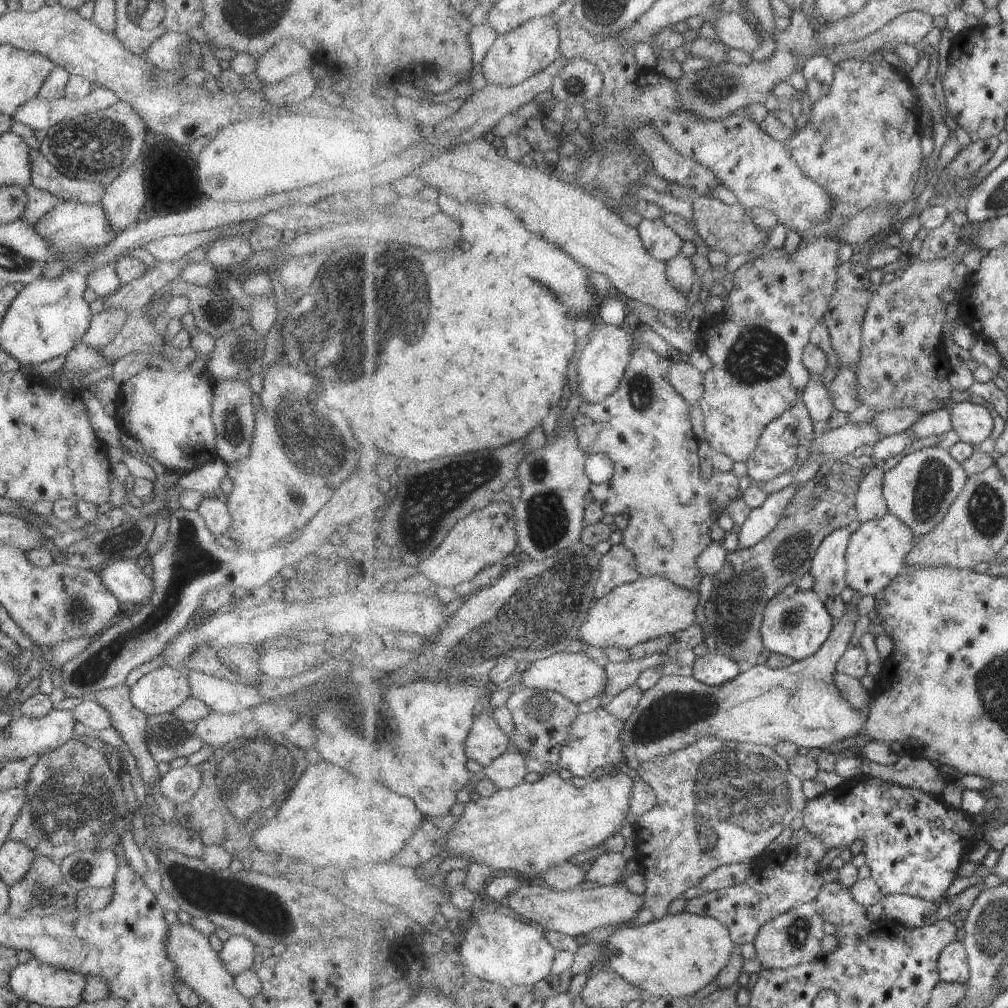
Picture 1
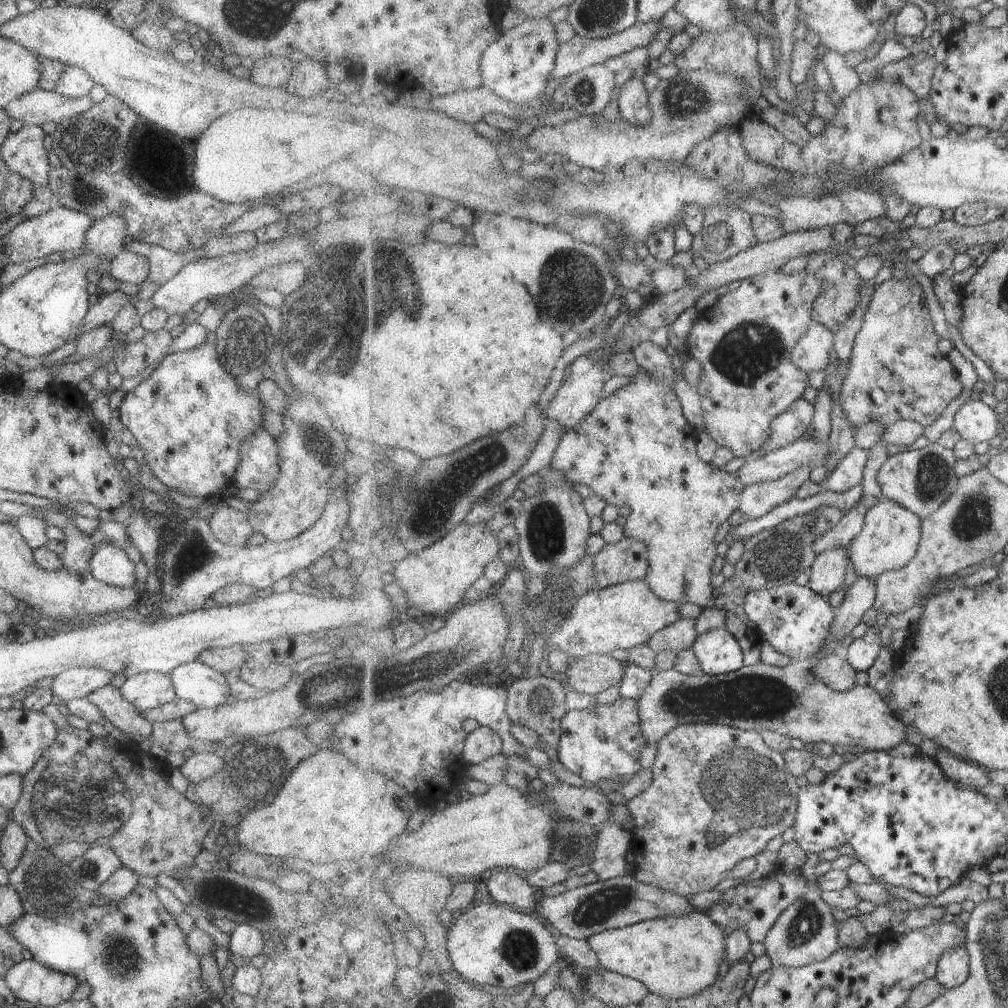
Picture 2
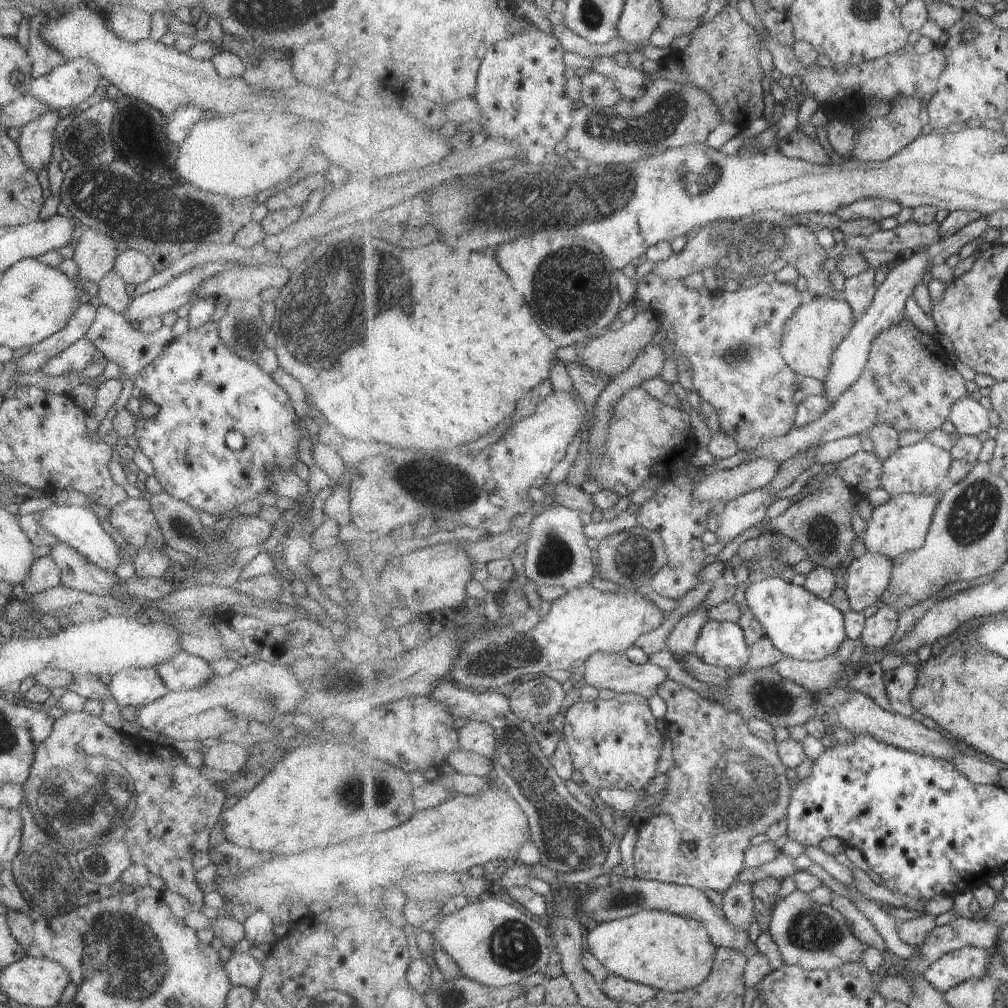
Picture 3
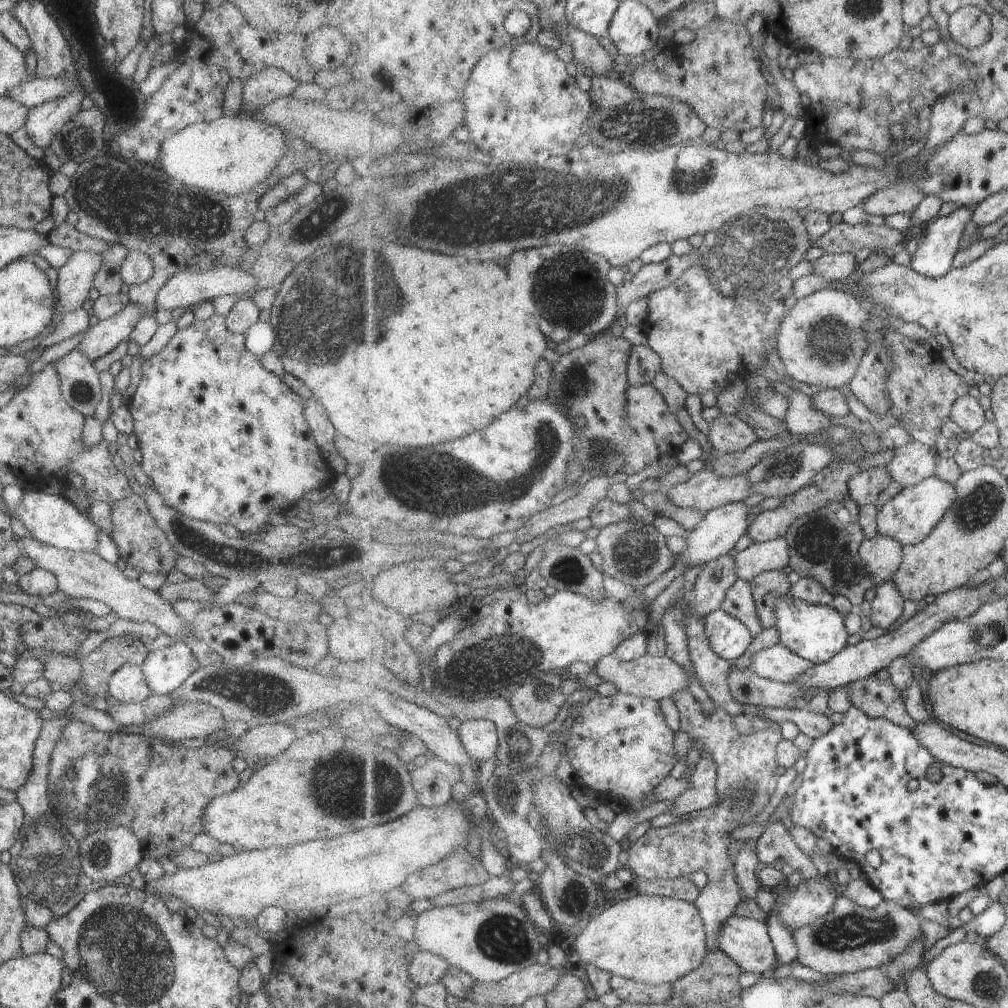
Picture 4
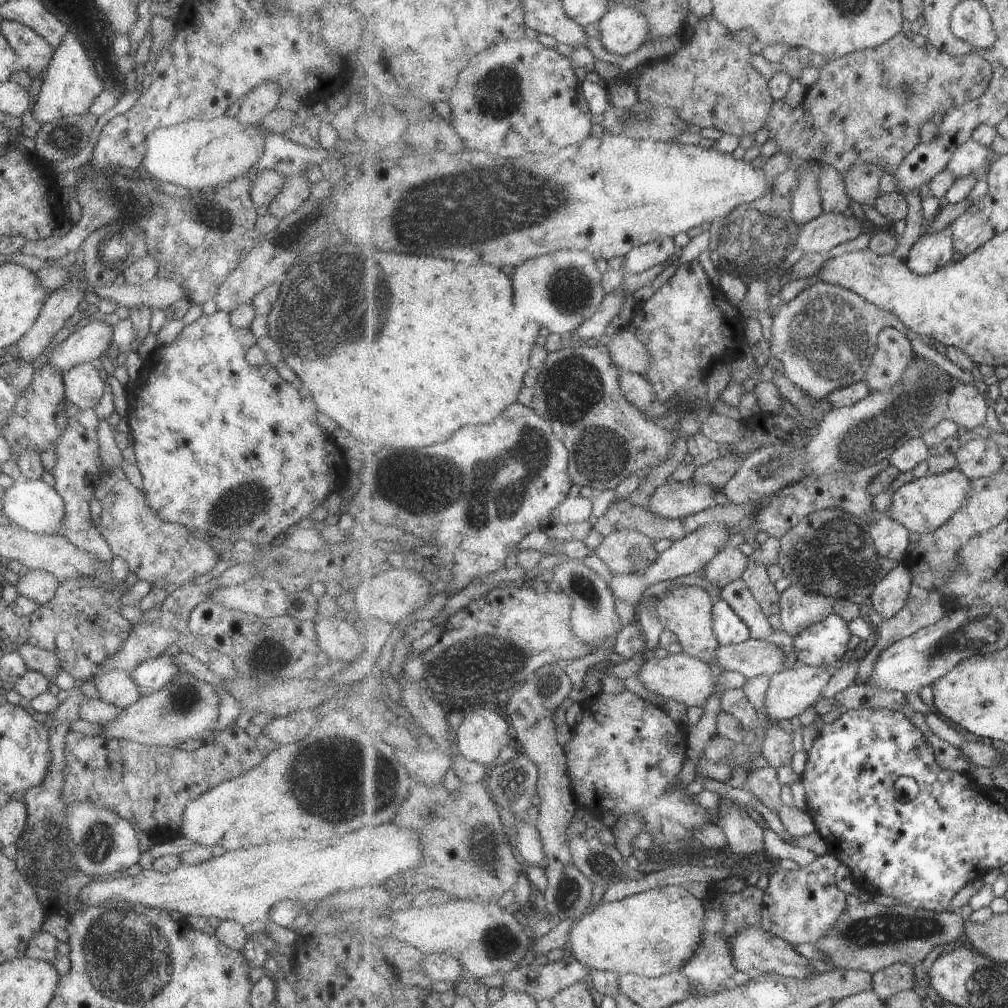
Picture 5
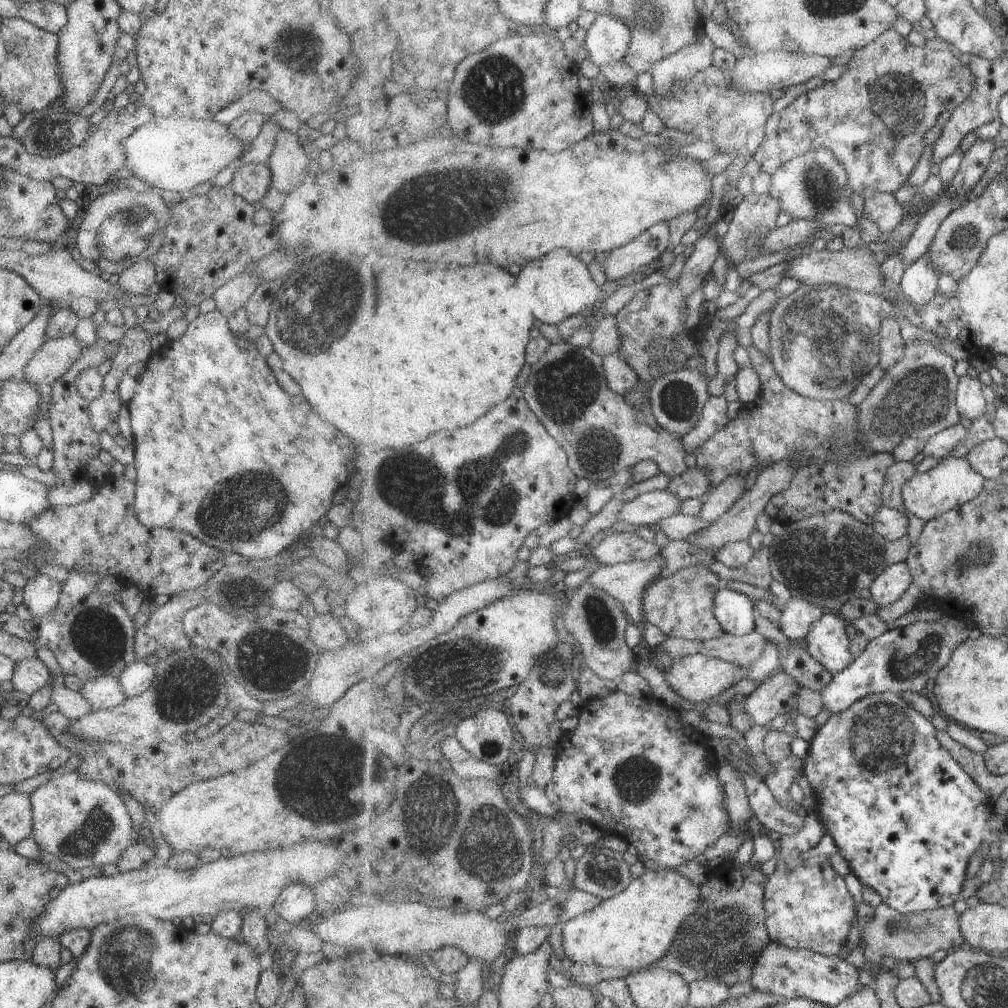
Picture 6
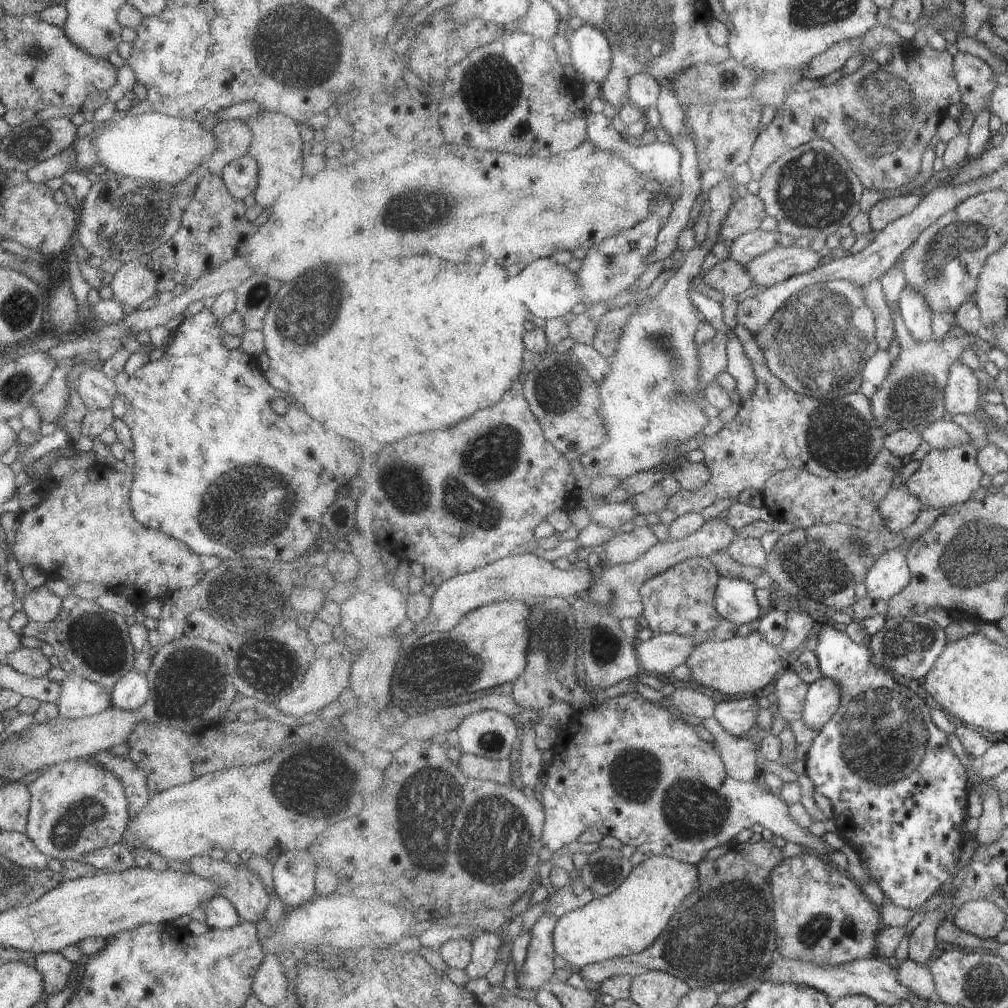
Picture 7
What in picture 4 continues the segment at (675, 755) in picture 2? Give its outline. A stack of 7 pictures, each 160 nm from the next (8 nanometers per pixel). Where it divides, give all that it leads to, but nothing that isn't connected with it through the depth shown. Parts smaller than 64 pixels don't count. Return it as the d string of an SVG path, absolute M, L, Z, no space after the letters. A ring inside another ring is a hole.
M690 690L679 692L671 698L680 713L680 729L687 733L692 741L693 748L699 750L700 755L711 754L711 758L717 764L717 796L719 796L719 806L711 806L701 811L694 811L689 820L681 820L675 824L663 828L649 829L640 839L626 848L629 857L627 868L634 876L652 880L679 880L679 876L689 879L695 876L695 872L702 870L708 877L707 886L700 892L698 899L694 902L700 911L702 920L706 924L707 950L721 950L719 946L719 932L727 918L736 915L737 908L743 899L743 890L739 888L736 872L733 872L733 858L729 856L729 844L734 840L729 836L737 828L743 825L750 825L757 814L763 814L763 808L773 800L773 794L777 790L777 780L779 774L778 766L778 745L783 739L782 723L775 720L767 720L765 716L762 720L767 722L765 730L757 731L751 735L743 736L735 728L735 717L725 712L721 706L715 704L715 710L711 716L703 712L702 705L693 697Z

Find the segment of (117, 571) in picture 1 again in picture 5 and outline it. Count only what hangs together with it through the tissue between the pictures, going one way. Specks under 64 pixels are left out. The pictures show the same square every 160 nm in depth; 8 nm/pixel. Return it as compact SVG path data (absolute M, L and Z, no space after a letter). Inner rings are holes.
M16 479L11 486L3 488L1 497L3 519L17 527L34 534L59 535L63 520L63 502L60 495L51 486L39 480Z

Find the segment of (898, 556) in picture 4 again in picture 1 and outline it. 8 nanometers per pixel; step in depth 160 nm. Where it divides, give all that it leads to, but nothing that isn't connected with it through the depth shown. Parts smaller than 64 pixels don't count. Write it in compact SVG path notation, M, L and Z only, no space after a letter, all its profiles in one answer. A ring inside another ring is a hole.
M855 609L854 612L846 613L846 615L839 621L835 621L834 629L831 631L829 640L818 650L813 656L807 657L800 661L795 661L791 666L787 668L772 669L767 665L754 666L748 671L741 672L735 680L726 682L718 687L710 687L709 685L703 684L693 677L682 677L682 676L663 676L662 679L657 683L654 689L648 690L639 703L638 710L624 721L624 727L622 728L622 743L625 745L625 756L628 760L637 760L640 764L654 761L657 757L667 756L672 752L678 751L679 749L687 748L688 746L694 745L698 740L704 738L719 739L721 741L735 741L736 743L749 743L752 745L765 745L766 747L775 748L779 743L790 742L796 744L799 748L818 748L819 750L830 747L830 744L840 743L842 740L848 739L849 737L858 735L861 731L866 730L866 722L869 720L870 708L875 700L875 694L870 694L868 699L868 706L863 711L856 711L851 702L842 695L842 692L838 689L838 685L835 682L834 676L836 675L837 663L842 659L842 656L847 652L847 649L851 646L851 638L853 638L853 632L855 628L855 622L859 618L859 614Z

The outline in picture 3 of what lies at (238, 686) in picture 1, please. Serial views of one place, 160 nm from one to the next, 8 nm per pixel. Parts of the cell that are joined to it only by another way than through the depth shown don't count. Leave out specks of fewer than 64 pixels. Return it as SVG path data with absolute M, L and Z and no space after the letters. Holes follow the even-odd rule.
M183 650L157 664L154 669L168 691L197 688L199 682L203 684L213 674L205 660Z

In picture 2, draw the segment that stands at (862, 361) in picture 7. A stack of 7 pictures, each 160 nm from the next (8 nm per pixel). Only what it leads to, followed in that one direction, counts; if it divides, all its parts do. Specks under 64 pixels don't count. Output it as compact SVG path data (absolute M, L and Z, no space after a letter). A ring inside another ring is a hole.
M815 320L808 333L796 344L792 360L806 373L826 372L831 362L834 340L835 333Z

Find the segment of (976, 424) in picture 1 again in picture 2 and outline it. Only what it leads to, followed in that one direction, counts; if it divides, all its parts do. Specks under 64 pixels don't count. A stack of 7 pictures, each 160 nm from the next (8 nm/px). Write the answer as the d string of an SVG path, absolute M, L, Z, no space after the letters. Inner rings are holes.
M968 400L954 415L953 426L963 439L972 442L989 443L1000 430L997 413L991 406L982 401Z

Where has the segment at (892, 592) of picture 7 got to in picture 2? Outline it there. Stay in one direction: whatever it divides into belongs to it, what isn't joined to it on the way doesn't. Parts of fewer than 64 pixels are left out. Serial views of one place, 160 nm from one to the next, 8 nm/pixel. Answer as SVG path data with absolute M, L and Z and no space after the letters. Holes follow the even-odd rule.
M870 626L863 638L854 639L847 650L843 652L856 671L868 672L875 664L882 647L881 634L879 633L881 629L881 626Z

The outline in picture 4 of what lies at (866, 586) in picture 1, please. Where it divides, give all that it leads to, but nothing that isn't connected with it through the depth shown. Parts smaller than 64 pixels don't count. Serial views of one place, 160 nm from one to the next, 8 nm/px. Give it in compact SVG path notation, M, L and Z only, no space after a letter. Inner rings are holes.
M931 476L917 485L905 488L881 507L878 518L879 533L899 540L904 546L920 544L942 523L943 516L947 515L957 499L955 484Z

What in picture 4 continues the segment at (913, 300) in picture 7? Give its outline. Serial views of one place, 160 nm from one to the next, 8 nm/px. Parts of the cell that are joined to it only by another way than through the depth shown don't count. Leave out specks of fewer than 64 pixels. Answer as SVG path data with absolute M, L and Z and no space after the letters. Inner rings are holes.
M959 207L951 215L940 216L929 220L926 228L919 237L918 247L911 259L911 267L922 276L930 278L941 278L945 274L949 274L953 270L953 258L955 254L960 251L961 238L965 228L969 226L972 221L975 210L969 208Z

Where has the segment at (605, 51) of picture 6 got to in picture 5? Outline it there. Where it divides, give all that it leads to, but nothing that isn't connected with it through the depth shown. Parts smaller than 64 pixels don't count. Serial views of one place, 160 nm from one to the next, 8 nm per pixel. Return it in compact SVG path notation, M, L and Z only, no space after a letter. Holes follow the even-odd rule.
M614 6L598 24L599 39L609 54L625 57L650 40L650 25L635 6Z

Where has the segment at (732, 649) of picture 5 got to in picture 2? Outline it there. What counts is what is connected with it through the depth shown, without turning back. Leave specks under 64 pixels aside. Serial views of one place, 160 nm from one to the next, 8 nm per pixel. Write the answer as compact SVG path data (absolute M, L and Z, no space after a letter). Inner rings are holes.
M843 652L823 659L815 668L814 675L819 677L830 689L844 693L857 687L857 671Z

